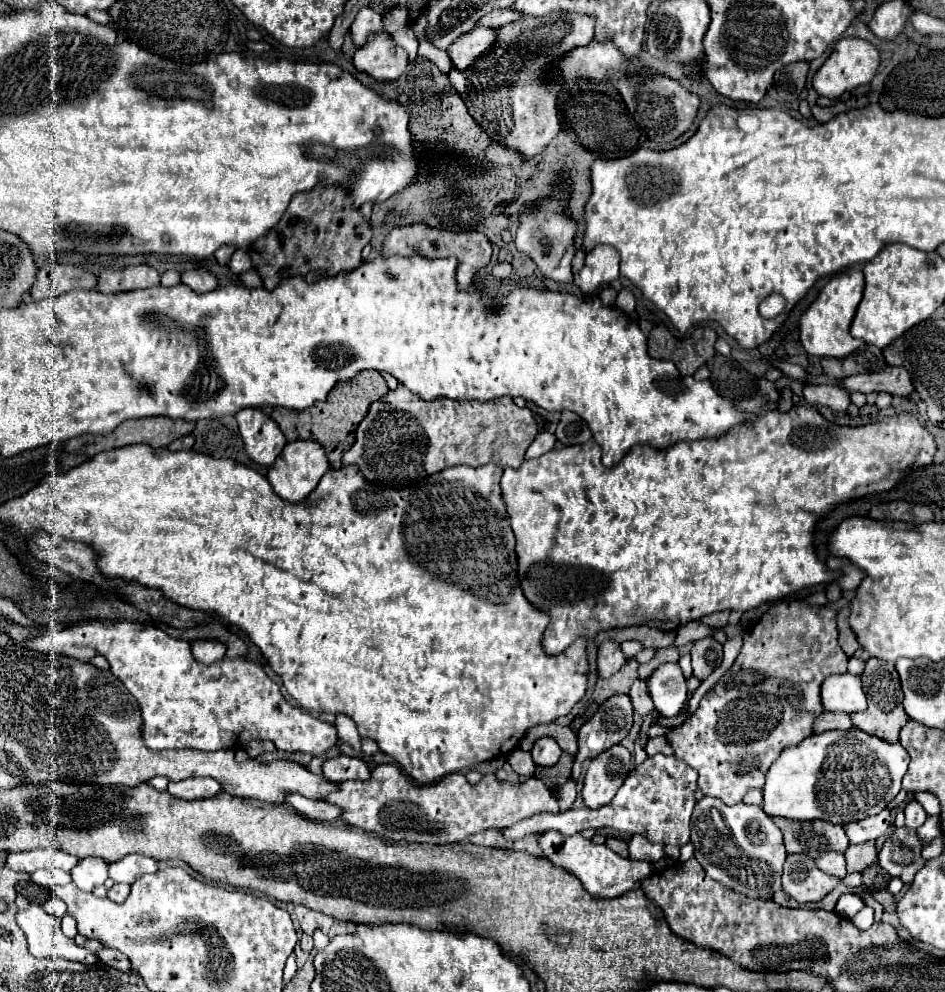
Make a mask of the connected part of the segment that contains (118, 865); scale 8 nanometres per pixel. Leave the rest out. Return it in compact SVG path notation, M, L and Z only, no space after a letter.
M126 855L124 859L110 863L110 877L116 883L132 885L138 877L146 873L154 873L156 869L158 869L156 859L150 859L144 855Z

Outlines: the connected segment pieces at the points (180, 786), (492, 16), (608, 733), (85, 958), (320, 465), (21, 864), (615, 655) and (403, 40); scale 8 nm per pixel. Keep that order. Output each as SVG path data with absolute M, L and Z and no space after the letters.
M190 777L182 781L170 781L168 793L178 799L204 799L222 791L222 785L210 777Z
M506 7L506 9L496 9L492 13L488 13L484 19L482 19L482 25L492 25L492 27L502 27L506 23L512 23L520 19L520 13L514 9L514 7Z
M620 693L608 697L594 717L582 725L578 733L578 753L574 761L574 777L580 775L580 767L586 759L596 757L598 753L618 745L628 731L632 729L634 707L630 695Z
M30 905L28 909L22 909L18 915L18 925L20 929L26 933L26 939L28 939L28 947L32 947L32 955L34 957L64 957L64 959L70 959L70 961L78 961L78 963L86 963L86 965L96 965L98 963L98 957L96 953L92 953L90 949L82 949L74 943L74 939L68 939L64 933L62 933L62 921L54 915L50 915L42 905Z
M298 439L298 441L292 441L292 443L286 443L284 449L280 451L280 455L276 457L274 465L268 469L268 481L270 485L274 487L274 491L290 501L290 503L298 503L302 499L306 499L318 485L320 477L330 469L330 463L324 455L324 449L320 447L320 443L314 443L314 441L304 441L304 439Z
M32 849L32 851L20 851L20 853L8 853L8 867L14 871L34 873L36 869L48 867L52 861L54 849Z
M606 639L598 651L598 675L600 675L600 679L612 677L614 673L618 673L620 667L624 665L624 661L626 661L626 657L622 653L620 643L614 639Z
M410 27L404 28L395 32L392 37L398 45L407 51L409 61L414 61L414 59L416 59L416 53L418 53L418 41L416 40L412 29Z

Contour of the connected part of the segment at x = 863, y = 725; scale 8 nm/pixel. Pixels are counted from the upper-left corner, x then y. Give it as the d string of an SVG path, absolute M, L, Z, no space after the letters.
M868 659L866 661L866 671L862 675L862 687L868 697L868 709L864 713L852 713L852 721L858 729L886 741L886 743L898 743L898 733L900 727L908 721L906 711L902 709L902 687L900 687L900 677L894 669L894 663L882 661L882 659Z

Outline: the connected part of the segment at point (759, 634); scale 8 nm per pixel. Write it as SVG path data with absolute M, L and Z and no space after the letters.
M780 601L772 605L754 625L754 629L744 635L744 645L734 665L702 697L700 707L692 713L692 717L680 727L666 731L666 739L674 749L674 757L698 771L698 789L704 795L718 797L726 805L740 803L748 789L762 789L766 771L778 759L784 747L796 745L812 735L816 717L824 713L820 685L828 675L846 673L846 661L848 657L838 645L834 609L808 605L806 601Z

